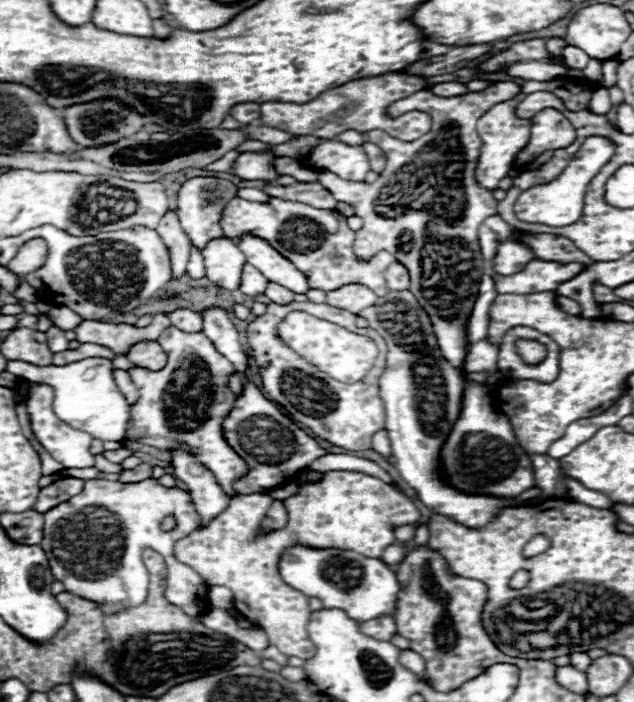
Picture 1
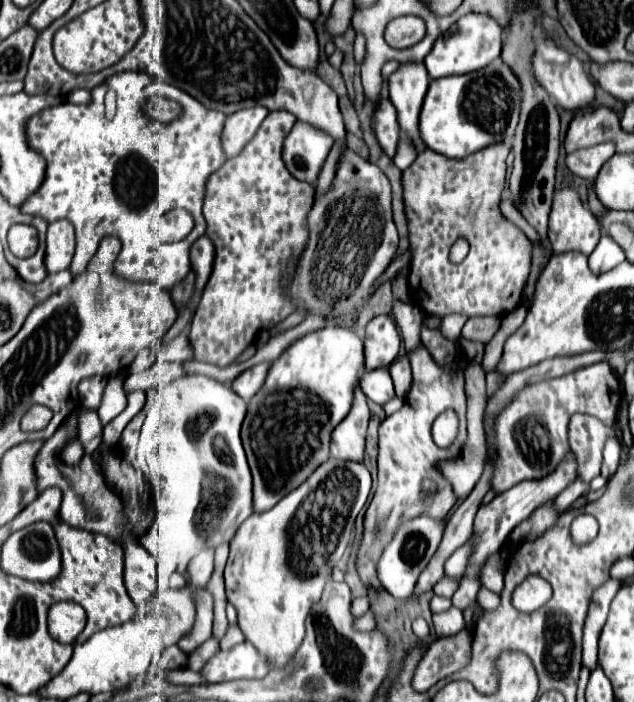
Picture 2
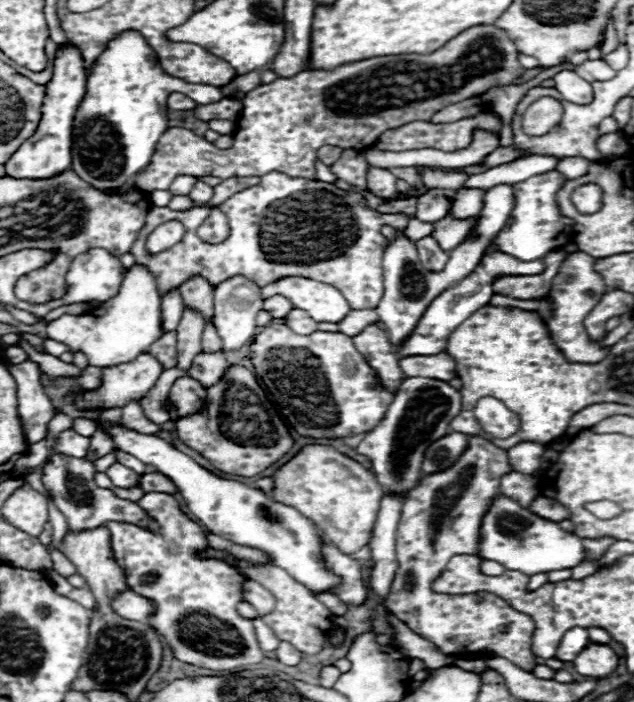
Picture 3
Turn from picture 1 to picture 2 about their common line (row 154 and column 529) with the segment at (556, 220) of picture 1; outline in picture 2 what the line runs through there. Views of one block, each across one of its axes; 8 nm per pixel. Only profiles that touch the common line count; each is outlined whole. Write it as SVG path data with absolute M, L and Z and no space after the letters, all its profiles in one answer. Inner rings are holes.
M528 576L512 594L512 606L520 612L534 612L552 598L550 584L540 576Z

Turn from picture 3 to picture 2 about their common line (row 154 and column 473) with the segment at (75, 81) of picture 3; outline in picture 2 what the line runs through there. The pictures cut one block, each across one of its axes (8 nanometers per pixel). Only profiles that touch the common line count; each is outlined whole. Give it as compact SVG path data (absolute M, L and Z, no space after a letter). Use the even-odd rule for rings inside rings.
M468 14L462 16L444 36L436 38L436 44L432 46L432 52L424 58L424 64L428 68L430 78L442 78L452 74L468 74L474 70L480 70L488 66L494 58L500 56L502 46L502 28L500 24L484 14Z

